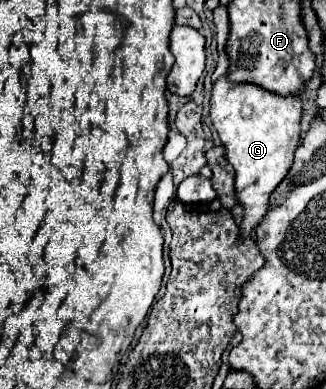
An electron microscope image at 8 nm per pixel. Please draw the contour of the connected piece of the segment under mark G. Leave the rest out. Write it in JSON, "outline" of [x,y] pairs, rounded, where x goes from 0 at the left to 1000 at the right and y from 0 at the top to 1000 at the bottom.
{"outline":[[[672,198],[647,239],[647,316],[690,383],[696,419],[721,434],[721,506],[745,532],[733,614],[758,614],[776,584],[819,548],[825,501],[880,450],[899,393],[917,373],[923,254],[856,249],[782,219],[721,219],[696,198]]]}

